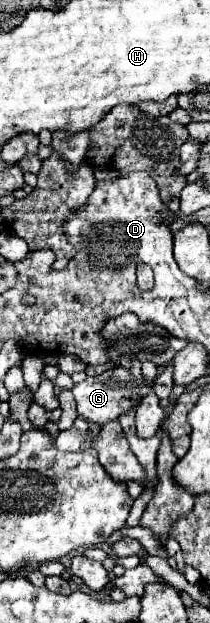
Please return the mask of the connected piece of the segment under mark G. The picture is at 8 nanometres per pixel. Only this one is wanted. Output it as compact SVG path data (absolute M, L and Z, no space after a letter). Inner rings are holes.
M123 367L107 369L97 377L87 377L73 385L71 391L77 403L77 415L99 425L115 421L121 413L133 407L133 393L129 385L131 375Z

